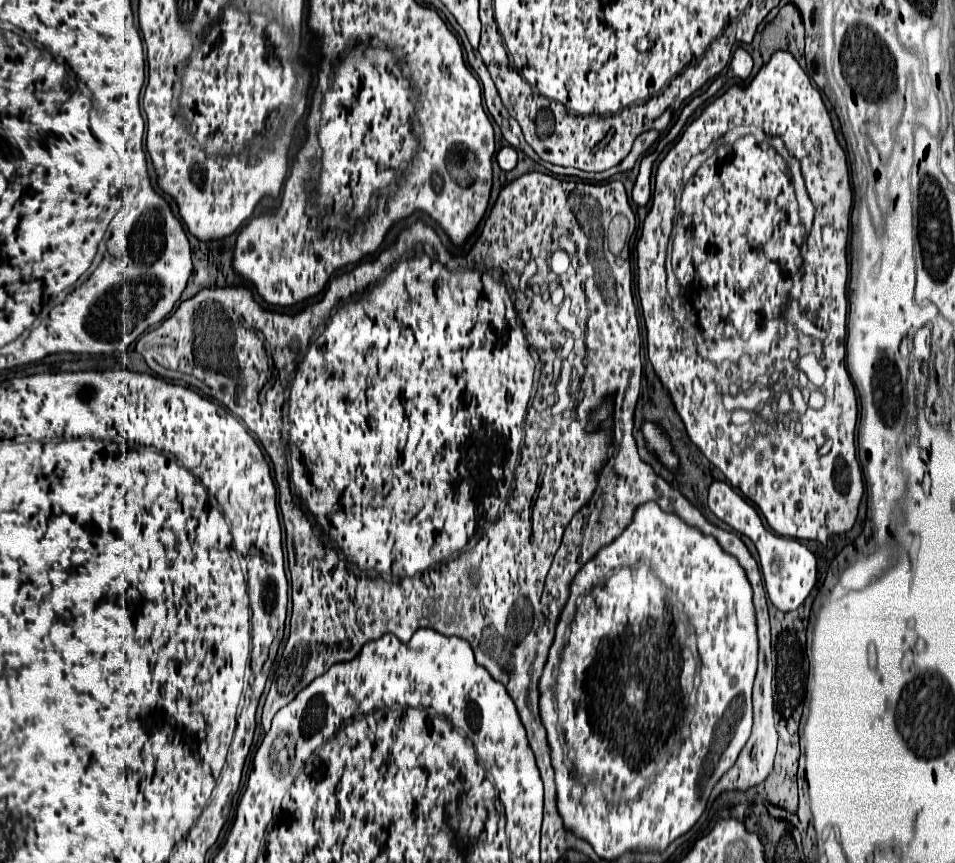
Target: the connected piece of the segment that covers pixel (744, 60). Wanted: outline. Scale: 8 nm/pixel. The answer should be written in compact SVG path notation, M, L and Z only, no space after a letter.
M736 48L732 54L732 62L730 62L730 70L734 76L746 80L752 72L752 56L744 50L744 48Z

